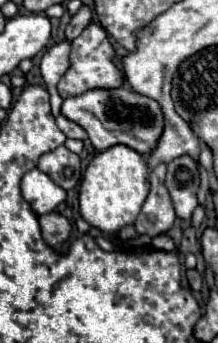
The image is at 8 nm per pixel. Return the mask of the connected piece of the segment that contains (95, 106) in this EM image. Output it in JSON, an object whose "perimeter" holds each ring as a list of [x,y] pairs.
{"perimeter":[[[128,85],[116,89],[90,89],[86,95],[68,97],[62,103],[62,115],[78,123],[90,137],[96,151],[106,151],[114,145],[128,145],[140,155],[152,153],[164,131],[164,113],[158,101],[132,91]]]}

